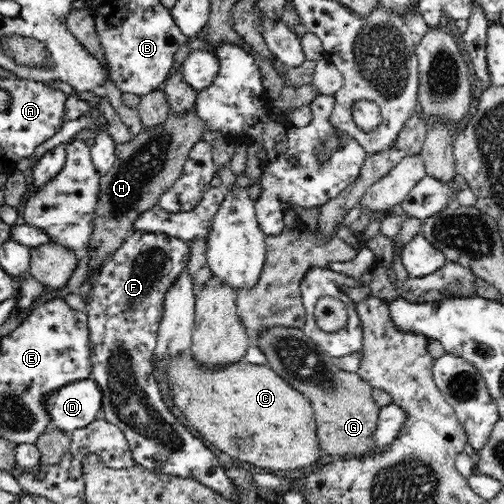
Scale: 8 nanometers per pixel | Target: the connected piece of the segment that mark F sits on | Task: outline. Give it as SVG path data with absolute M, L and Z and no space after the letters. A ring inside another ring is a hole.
M147 230L133 232L132 236L111 254L99 270L92 284L90 300L87 302L87 322L90 339L90 359L93 372L91 379L97 381L103 397L101 416L107 422L120 428L128 439L128 448L135 462L152 471L162 471L172 476L180 476L197 480L220 493L226 500L236 503L240 496L238 487L230 481L219 463L219 458L213 449L204 441L192 436L166 404L158 389L158 383L153 378L155 370L153 357L156 349L156 338L164 311L166 292L172 288L180 273L187 268L190 258L189 242L179 238Z

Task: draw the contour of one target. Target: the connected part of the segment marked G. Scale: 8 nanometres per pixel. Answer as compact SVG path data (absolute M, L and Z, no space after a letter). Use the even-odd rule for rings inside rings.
M266 328L260 332L257 347L266 355L267 366L281 376L292 388L301 392L312 405L318 429L318 442L321 454L328 459L333 456L362 457L373 454L375 446L374 430L378 426L380 407L372 399L372 387L357 374L357 372L345 372L338 368L335 359L322 353L310 339L305 336L302 329L298 328Z

